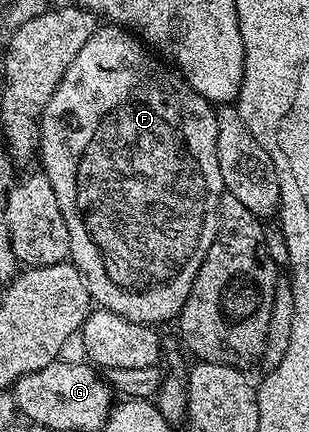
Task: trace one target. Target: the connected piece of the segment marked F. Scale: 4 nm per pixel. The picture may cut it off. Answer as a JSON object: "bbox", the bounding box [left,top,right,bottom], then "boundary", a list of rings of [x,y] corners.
{"bbox":[40,24,224,327],"boundary":[[[103,24],[92,35],[92,39],[88,39],[88,43],[84,43],[82,50],[76,55],[76,59],[72,59],[72,67],[68,67],[68,71],[64,71],[64,75],[60,79],[60,83],[50,92],[50,98],[46,100],[46,104],[40,110],[40,157],[42,153],[42,165],[46,177],[52,183],[52,191],[56,191],[56,199],[60,203],[60,211],[64,215],[64,223],[68,223],[68,235],[70,236],[70,255],[69,260],[84,275],[84,279],[88,283],[88,291],[90,292],[90,300],[95,306],[112,311],[116,315],[124,315],[124,319],[132,319],[140,321],[144,325],[151,327],[161,326],[161,321],[173,322],[175,318],[181,314],[184,303],[188,299],[188,295],[192,291],[192,283],[196,279],[196,275],[200,271],[200,267],[204,263],[204,259],[208,255],[208,247],[212,247],[212,239],[216,239],[216,231],[218,230],[218,204],[224,192],[222,188],[222,176],[220,175],[220,163],[216,159],[216,131],[218,130],[218,114],[215,106],[211,102],[201,97],[191,85],[182,78],[182,74],[175,71],[169,64],[163,63],[135,34],[113,24]]]}

